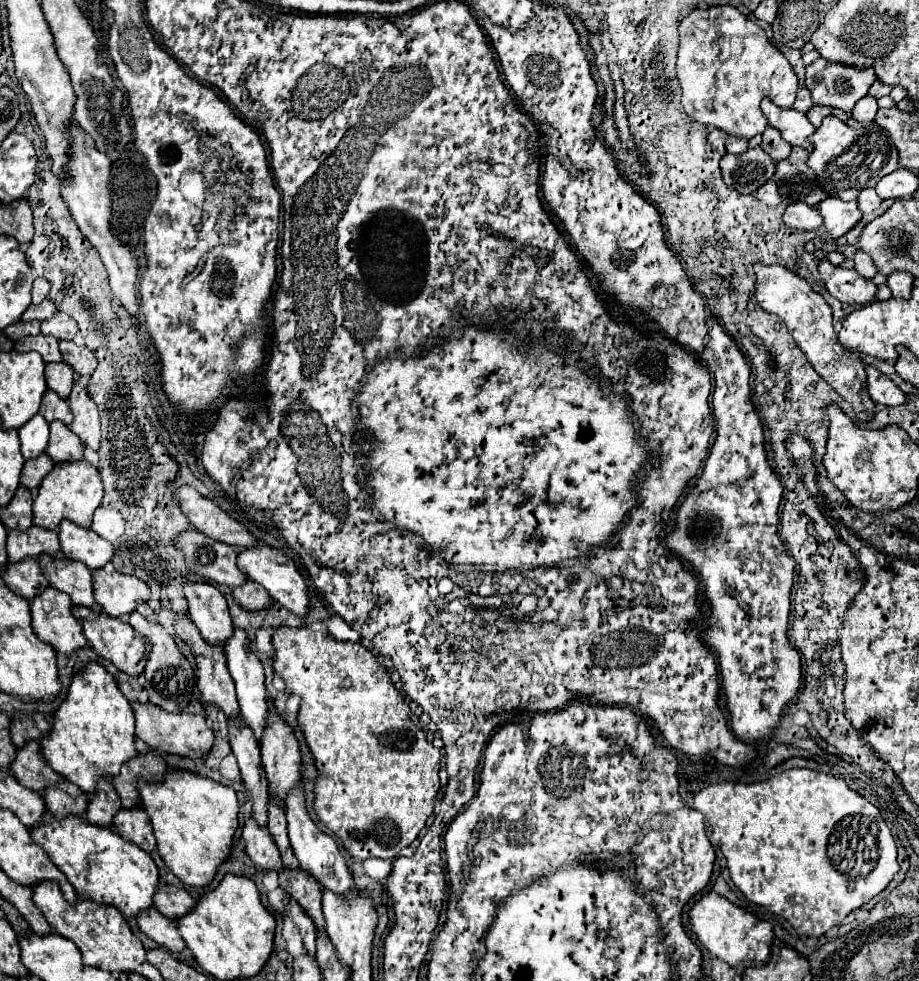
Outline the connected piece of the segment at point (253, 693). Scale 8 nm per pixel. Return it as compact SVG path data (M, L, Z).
M235 628L233 636L229 638L229 642L225 644L225 656L227 656L227 666L229 672L235 680L237 686L237 700L239 700L239 708L241 708L241 716L245 718L245 722L249 722L249 728L253 730L257 742L261 742L265 730L267 730L267 710L269 710L269 700L267 700L267 692L265 692L265 676L263 676L263 666L259 662L259 658L249 650L249 640L247 634L239 628Z

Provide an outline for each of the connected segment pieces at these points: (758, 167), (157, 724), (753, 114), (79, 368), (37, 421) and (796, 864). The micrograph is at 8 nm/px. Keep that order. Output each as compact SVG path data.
M757 146L737 156L725 154L721 158L721 172L723 180L729 186L739 192L753 194L761 184L765 184L773 176L775 162L761 146Z
M131 702L131 708L135 712L135 734L153 750L163 750L169 754L179 754L189 758L201 758L213 746L213 730L203 716L173 714L151 702L147 704Z
M735 6L695 8L679 24L677 80L683 90L681 104L691 120L745 140L767 126L759 106L765 96L781 108L791 108L797 94L797 76L789 60L767 40L765 30Z
M61 340L59 350L63 354L63 362L67 362L79 376L93 374L97 366L97 358L87 346L77 346L71 340Z
M35 414L29 422L25 422L19 428L19 440L21 440L21 454L29 458L37 458L37 454L45 452L47 440L49 440L49 424L41 414Z
M789 768L769 780L755 783L743 782L721 782L721 784L711 784L707 788L703 788L695 800L693 806L705 816L707 826L711 828L711 838L713 842L721 848L723 856L727 858L727 868L731 874L731 880L735 882L735 886L755 904L765 906L767 910L771 910L773 914L783 916L797 932L799 936L807 938L807 936L823 936L829 928L839 926L841 920L855 908L861 908L863 904L867 904L873 896L877 896L881 890L887 888L887 884L893 880L893 876L899 872L899 864L897 864L897 846L895 840L881 816L881 812L861 794L853 792L845 780L835 778L831 774L823 774L823 772L815 772L809 768Z

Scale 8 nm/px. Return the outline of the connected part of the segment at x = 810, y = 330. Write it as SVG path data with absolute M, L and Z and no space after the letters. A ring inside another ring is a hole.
M757 262L753 268L755 268L755 274L757 274L755 296L757 296L759 306L763 310L779 316L785 322L789 334L793 336L797 346L803 350L803 354L807 356L811 366L821 374L821 378L831 388L835 388L841 394L843 400L847 400L853 406L853 410L855 410L855 414L861 422L869 422L869 418L873 416L875 404L865 390L863 362L855 360L853 354L843 344L839 344L837 334L835 334L833 324L831 324L831 320L833 320L831 306L825 302L825 298L821 294L817 294L807 284L807 280L789 272L785 266L779 266L779 264L767 266L763 262Z

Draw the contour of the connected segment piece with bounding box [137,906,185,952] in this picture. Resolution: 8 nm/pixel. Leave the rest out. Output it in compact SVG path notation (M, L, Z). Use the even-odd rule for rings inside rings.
M155 906L141 910L137 914L137 924L139 924L141 932L147 934L157 944L161 944L173 952L181 952L185 948L185 942L181 940L179 932L177 932L177 924L171 918L165 918Z

